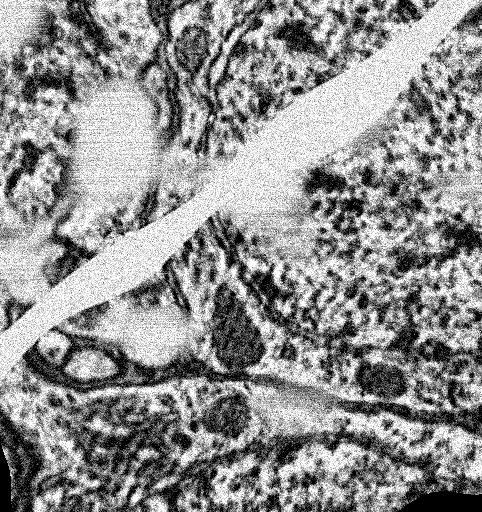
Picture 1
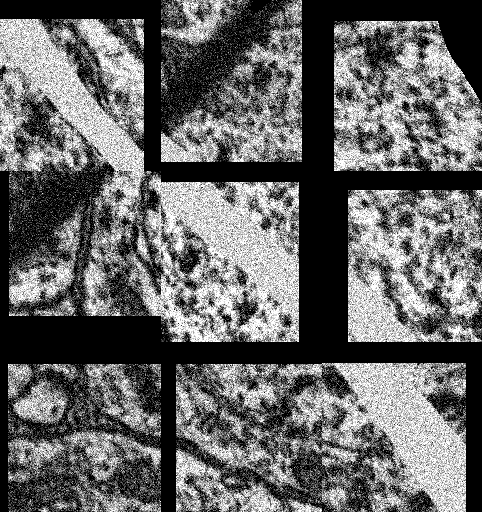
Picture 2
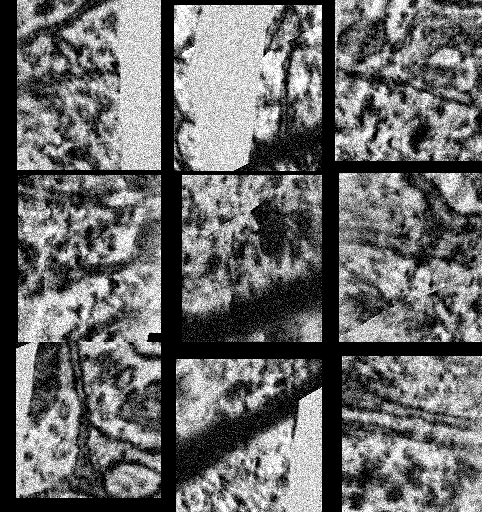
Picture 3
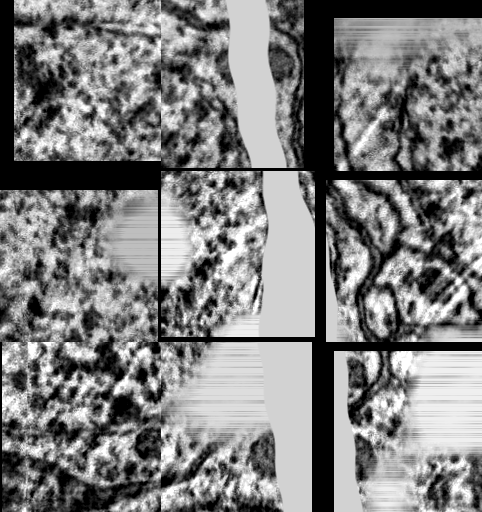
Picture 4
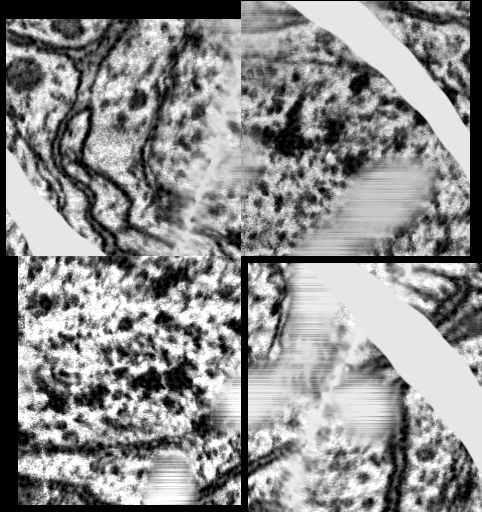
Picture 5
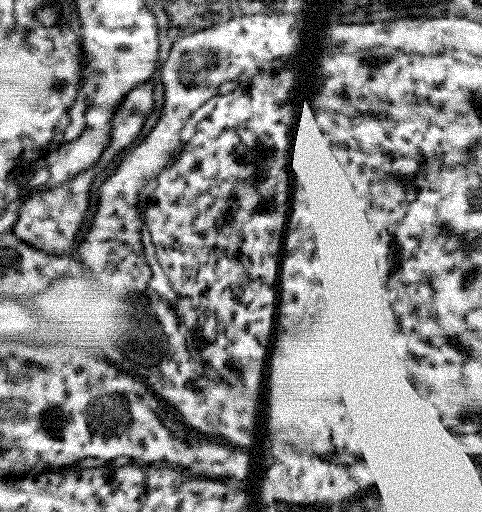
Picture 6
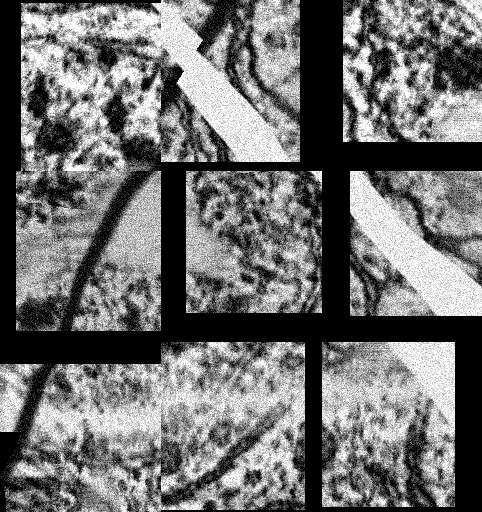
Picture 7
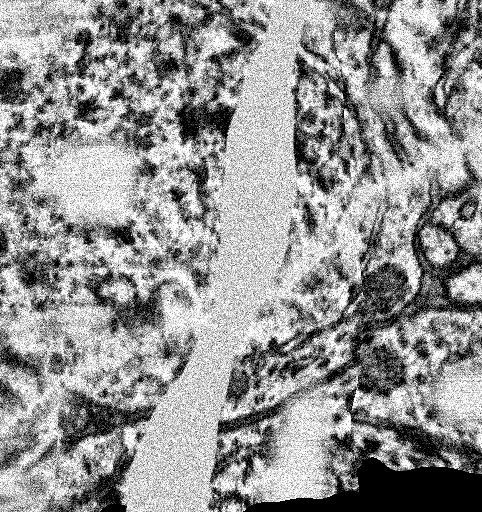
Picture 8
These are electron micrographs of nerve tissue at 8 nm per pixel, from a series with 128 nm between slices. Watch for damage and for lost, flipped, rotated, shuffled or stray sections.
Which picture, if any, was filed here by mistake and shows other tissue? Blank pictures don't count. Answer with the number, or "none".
none

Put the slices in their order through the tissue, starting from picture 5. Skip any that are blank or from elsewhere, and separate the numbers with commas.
5, 7, 4, 8, 6, 1, 2, 3

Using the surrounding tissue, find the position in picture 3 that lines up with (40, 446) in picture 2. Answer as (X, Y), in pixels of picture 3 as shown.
(451, 6)

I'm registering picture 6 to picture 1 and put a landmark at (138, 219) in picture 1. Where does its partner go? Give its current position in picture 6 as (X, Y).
(73, 235)

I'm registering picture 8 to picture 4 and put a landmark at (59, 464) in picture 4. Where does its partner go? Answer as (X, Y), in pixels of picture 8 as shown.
(93, 391)

